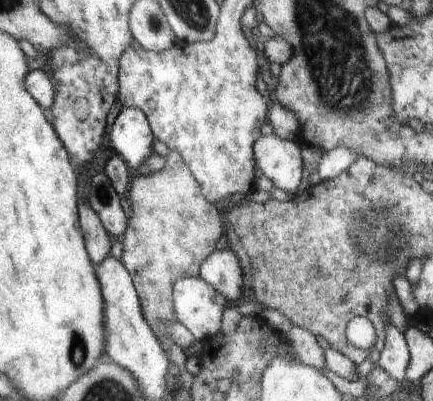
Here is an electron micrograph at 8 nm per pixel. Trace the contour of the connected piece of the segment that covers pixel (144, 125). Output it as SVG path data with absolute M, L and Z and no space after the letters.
M124 106L111 130L111 146L129 166L137 171L154 151L154 136L145 114L135 106Z

